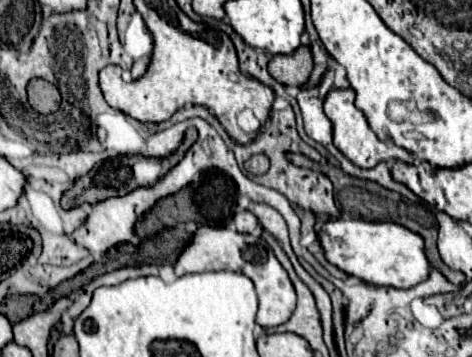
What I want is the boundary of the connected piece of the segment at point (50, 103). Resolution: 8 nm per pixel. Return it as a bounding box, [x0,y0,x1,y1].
[27,78,61,114]

